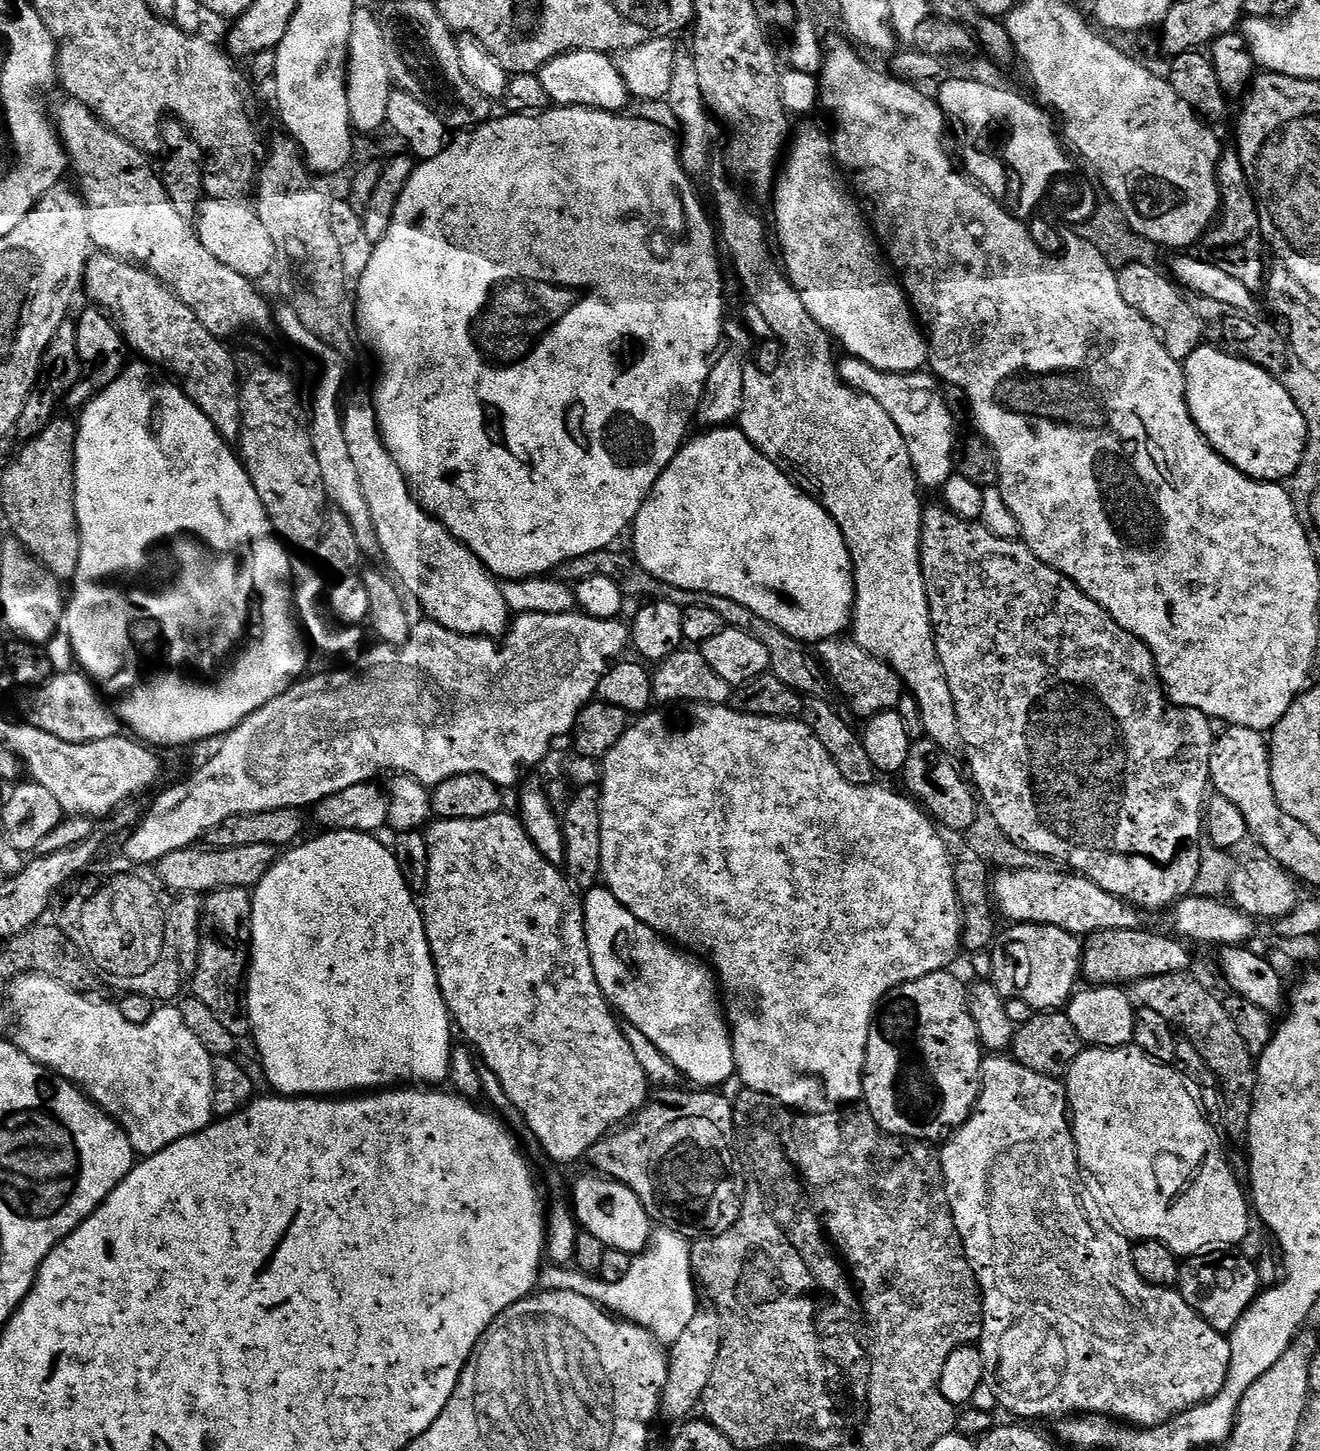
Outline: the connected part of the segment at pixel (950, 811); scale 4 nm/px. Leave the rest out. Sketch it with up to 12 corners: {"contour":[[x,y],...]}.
{"contour":[[921,738],[907,795],[940,828],[966,833],[978,796],[953,757]]}

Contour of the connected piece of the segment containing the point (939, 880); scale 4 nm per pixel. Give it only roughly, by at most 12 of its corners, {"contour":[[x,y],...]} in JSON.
{"contour":[[652,710],[608,891],[714,969],[745,1089],[864,1094],[962,948],[940,828],[800,720]]}

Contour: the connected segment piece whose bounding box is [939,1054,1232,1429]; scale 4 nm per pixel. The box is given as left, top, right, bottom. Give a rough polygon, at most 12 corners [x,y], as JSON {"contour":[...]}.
{"contour":[[1000,1054],[939,1149],[976,1278],[1056,1302],[1048,1422],[1165,1424],[1231,1339],[1134,1270],[1057,1077]]}

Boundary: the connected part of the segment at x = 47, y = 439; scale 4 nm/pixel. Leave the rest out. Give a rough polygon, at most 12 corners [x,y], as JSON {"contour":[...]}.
{"contour":[[57,416],[2,476],[11,535],[75,579],[75,421]]}

